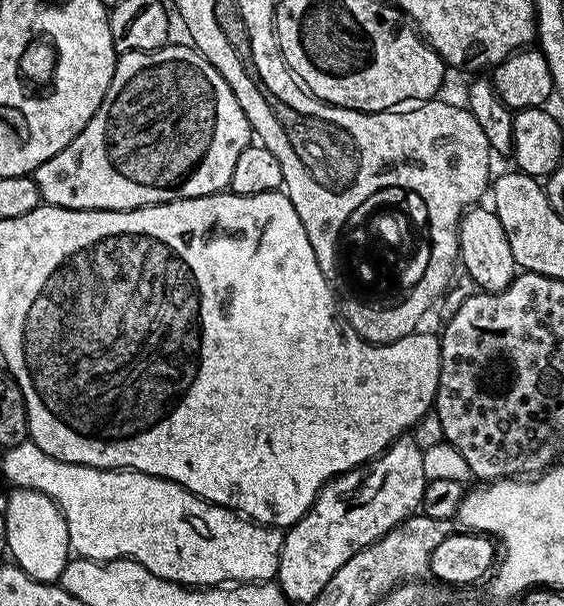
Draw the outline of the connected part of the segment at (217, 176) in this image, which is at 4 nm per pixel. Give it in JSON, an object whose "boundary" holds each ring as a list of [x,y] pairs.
{"boundary":[[[168,43],[162,49],[154,49],[148,53],[129,51],[118,54],[109,91],[105,91],[105,99],[101,99],[101,107],[97,107],[93,119],[89,119],[87,126],[65,148],[57,151],[53,159],[45,159],[45,163],[41,163],[41,167],[35,169],[33,176],[39,188],[40,198],[49,205],[66,209],[108,209],[109,211],[140,209],[146,205],[160,205],[177,199],[193,199],[201,195],[224,192],[233,179],[233,166],[237,163],[241,151],[245,151],[245,147],[252,144],[252,141],[249,119],[245,111],[241,111],[241,103],[237,103],[237,95],[233,95],[229,83],[225,83],[223,74],[217,72],[214,65],[211,65],[206,57],[202,57],[198,49],[190,44]]]}

